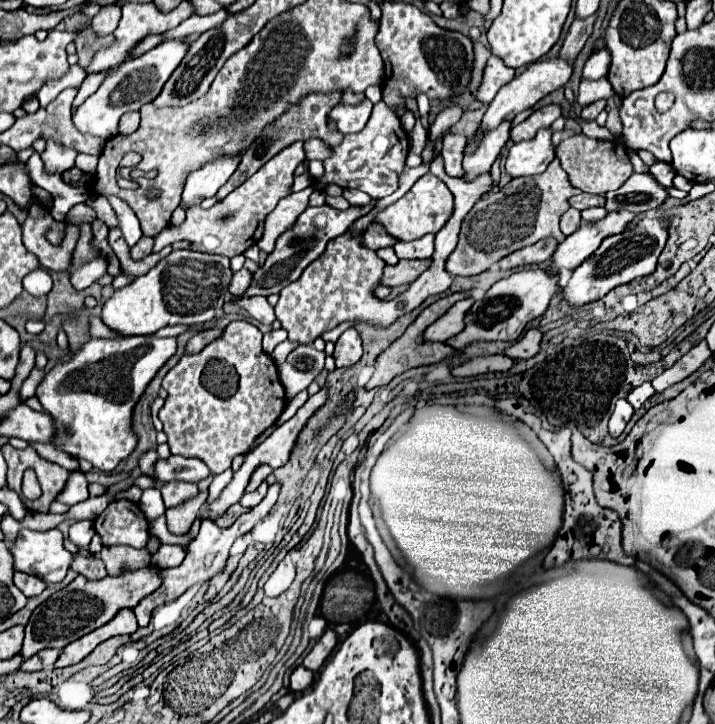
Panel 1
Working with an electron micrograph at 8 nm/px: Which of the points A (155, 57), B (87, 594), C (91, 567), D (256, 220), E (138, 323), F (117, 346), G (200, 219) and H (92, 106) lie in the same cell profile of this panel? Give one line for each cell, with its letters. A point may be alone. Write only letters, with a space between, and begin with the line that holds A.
A H
B
C
D G
E
F

